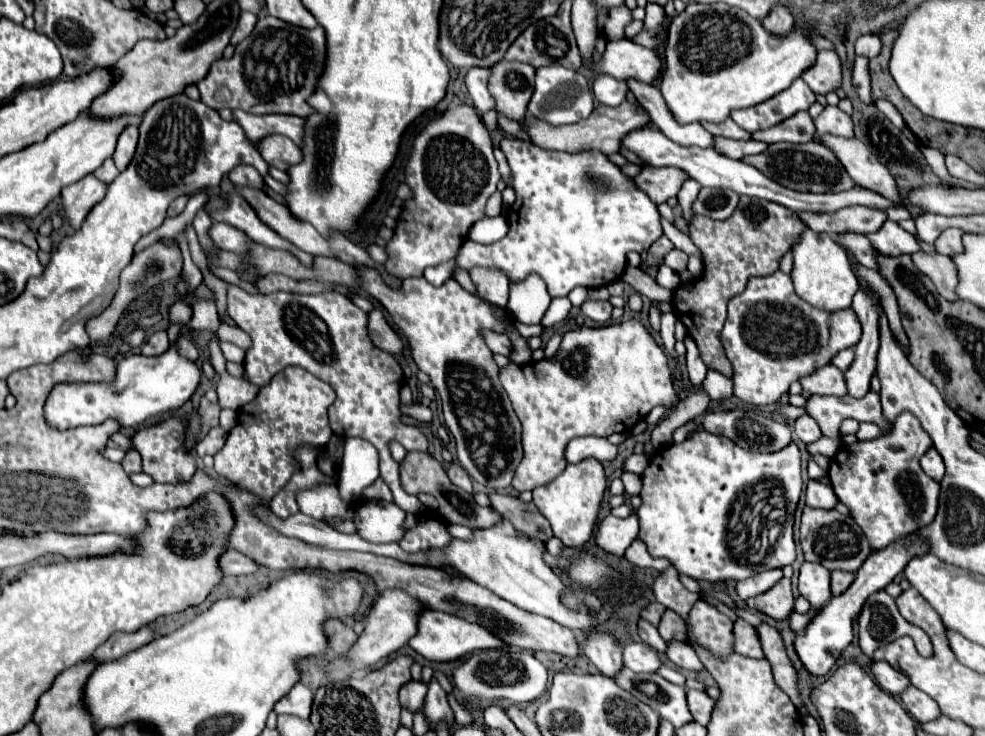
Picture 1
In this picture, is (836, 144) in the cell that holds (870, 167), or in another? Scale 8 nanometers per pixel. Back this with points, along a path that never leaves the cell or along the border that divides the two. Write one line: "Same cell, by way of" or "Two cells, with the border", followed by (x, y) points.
Same cell, by way of (854, 156)

